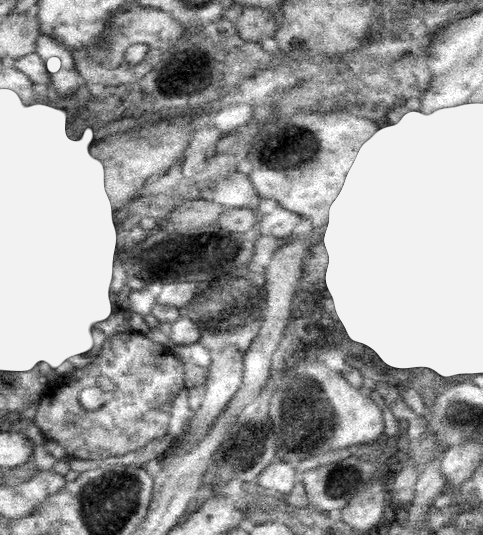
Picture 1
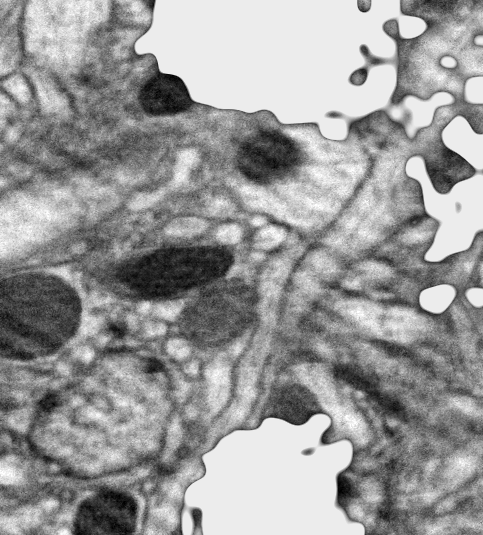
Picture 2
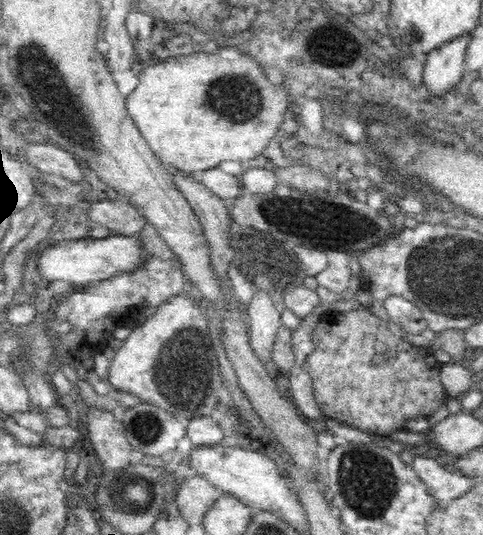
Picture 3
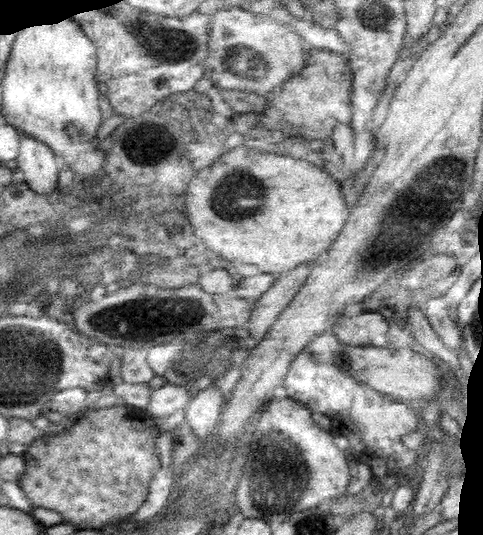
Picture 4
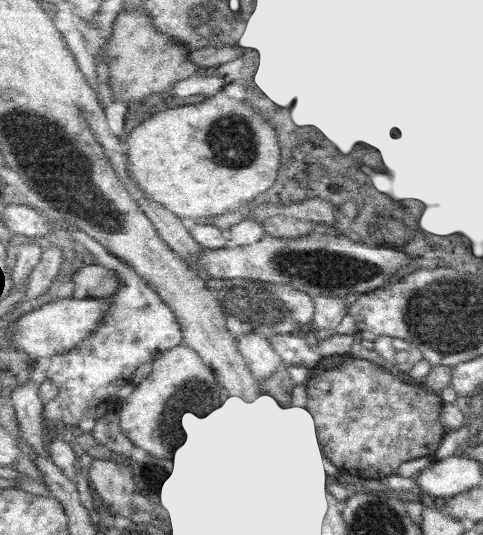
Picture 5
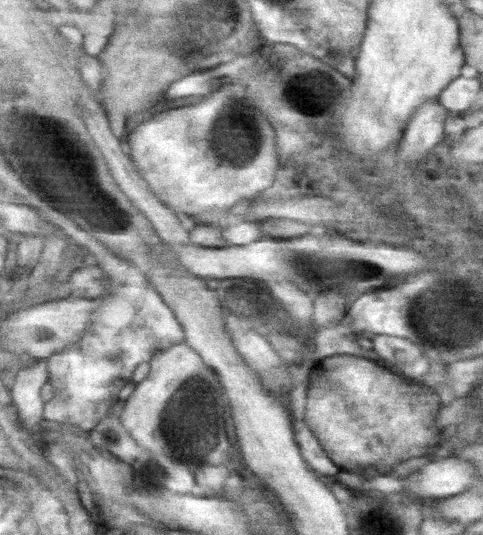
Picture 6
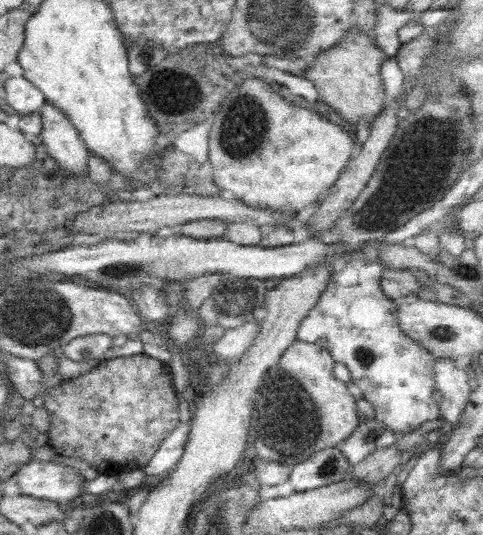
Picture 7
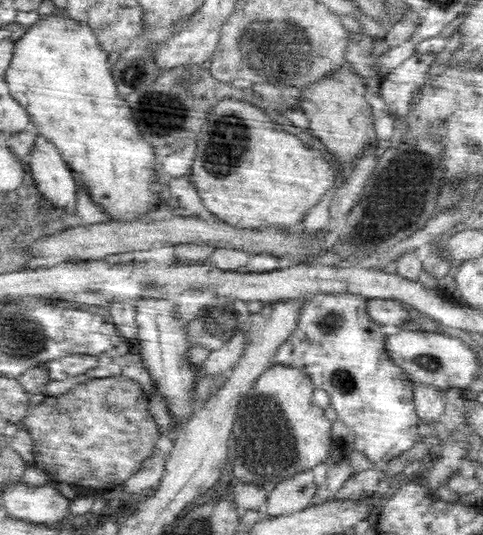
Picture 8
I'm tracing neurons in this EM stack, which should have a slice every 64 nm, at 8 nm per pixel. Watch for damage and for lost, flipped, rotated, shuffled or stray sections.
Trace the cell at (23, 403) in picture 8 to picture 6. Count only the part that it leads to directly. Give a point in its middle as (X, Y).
(463, 375)

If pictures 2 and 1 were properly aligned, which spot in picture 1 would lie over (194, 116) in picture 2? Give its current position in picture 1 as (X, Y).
(209, 100)

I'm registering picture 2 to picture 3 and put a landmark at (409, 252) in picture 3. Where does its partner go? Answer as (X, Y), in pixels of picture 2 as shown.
(77, 294)

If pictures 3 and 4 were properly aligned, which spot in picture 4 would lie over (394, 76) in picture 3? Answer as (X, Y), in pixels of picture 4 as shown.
(85, 170)

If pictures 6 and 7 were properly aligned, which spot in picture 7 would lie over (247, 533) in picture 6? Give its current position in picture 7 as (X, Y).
(235, 533)

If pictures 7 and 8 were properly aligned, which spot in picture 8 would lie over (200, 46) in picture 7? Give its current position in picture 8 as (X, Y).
(187, 70)

